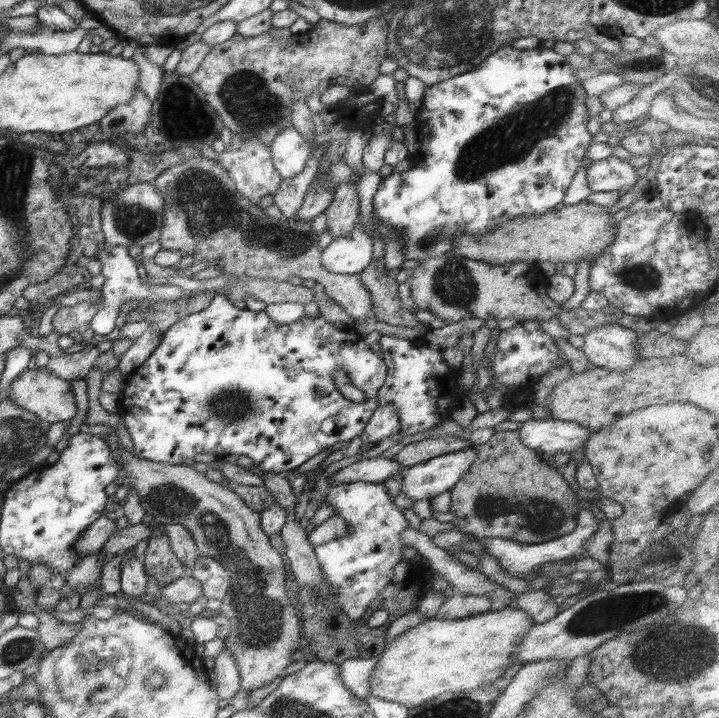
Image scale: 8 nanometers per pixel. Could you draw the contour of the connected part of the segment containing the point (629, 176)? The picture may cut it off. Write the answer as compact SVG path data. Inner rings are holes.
M614 155L606 160L593 161L587 169L588 186L594 193L626 192L638 180L636 168L628 161L620 160Z

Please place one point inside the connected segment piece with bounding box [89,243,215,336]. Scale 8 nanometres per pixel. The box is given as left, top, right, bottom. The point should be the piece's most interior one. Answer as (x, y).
(122, 283)

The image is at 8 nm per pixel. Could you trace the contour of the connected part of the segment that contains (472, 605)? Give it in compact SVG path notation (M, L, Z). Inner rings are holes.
M455 594L446 599L436 614L440 620L460 620L491 611L492 602L486 596Z

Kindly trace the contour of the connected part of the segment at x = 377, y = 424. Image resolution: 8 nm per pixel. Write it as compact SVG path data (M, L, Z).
M390 402L377 407L360 436L364 443L374 442L377 444L384 438L400 432L400 426L402 423L400 423L398 409L394 403Z

